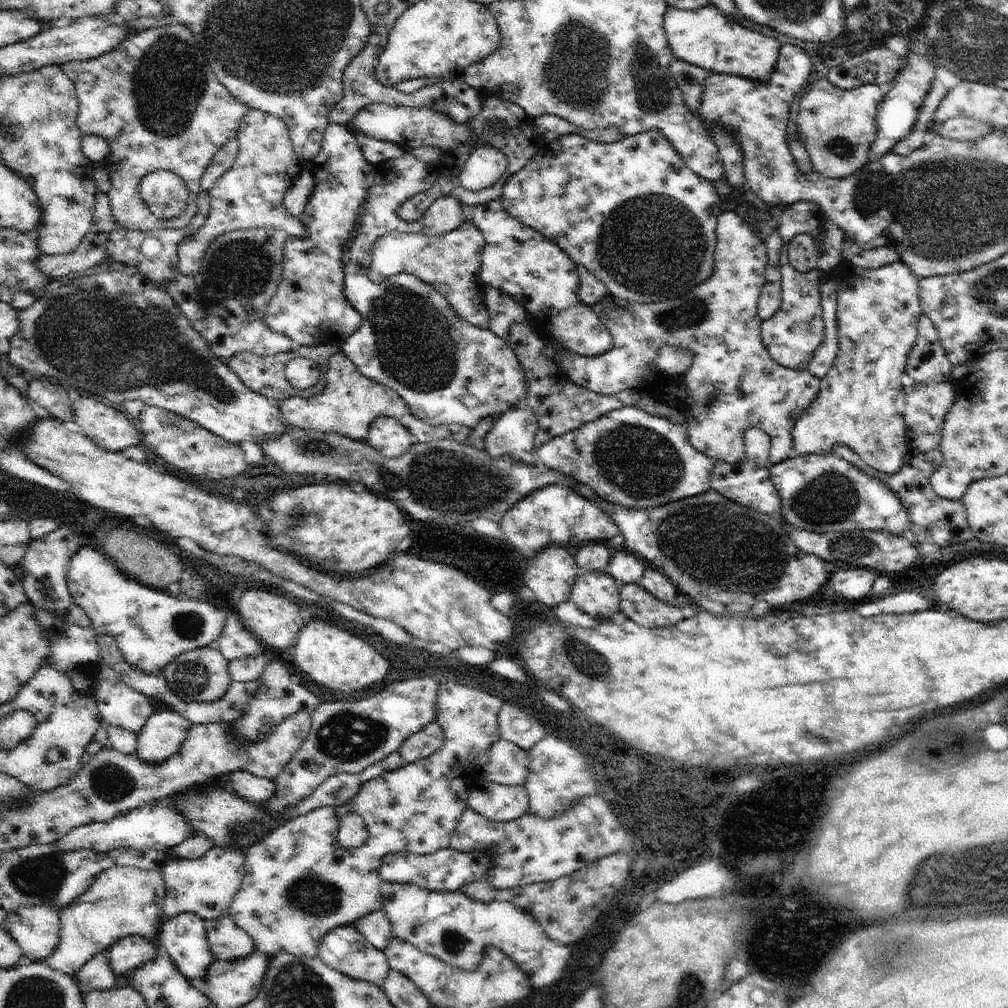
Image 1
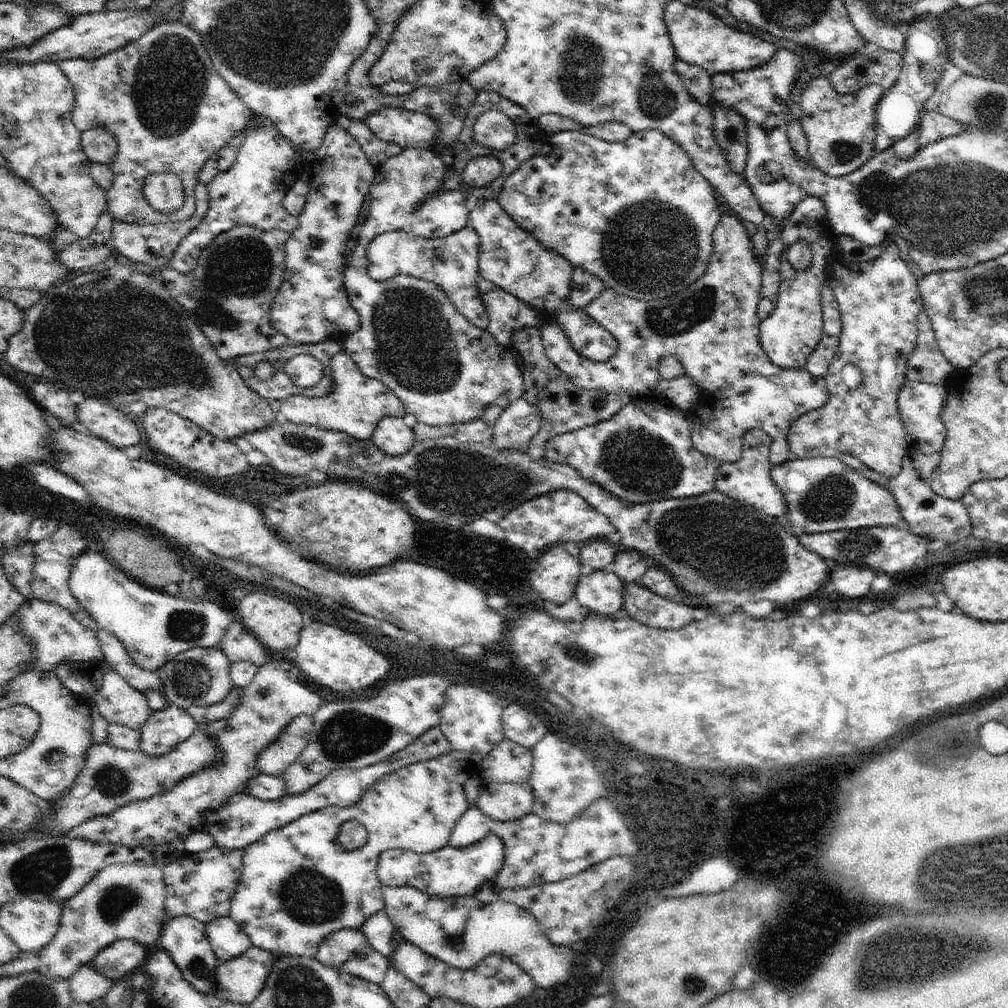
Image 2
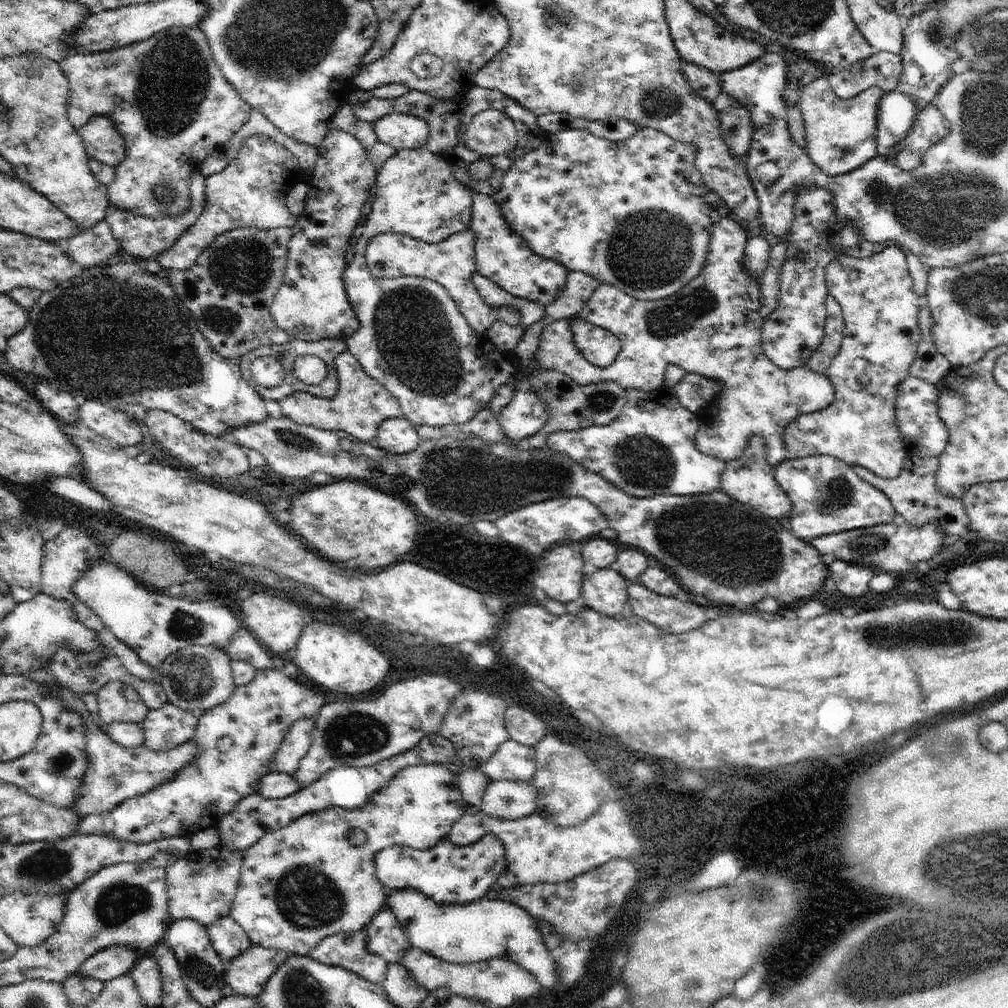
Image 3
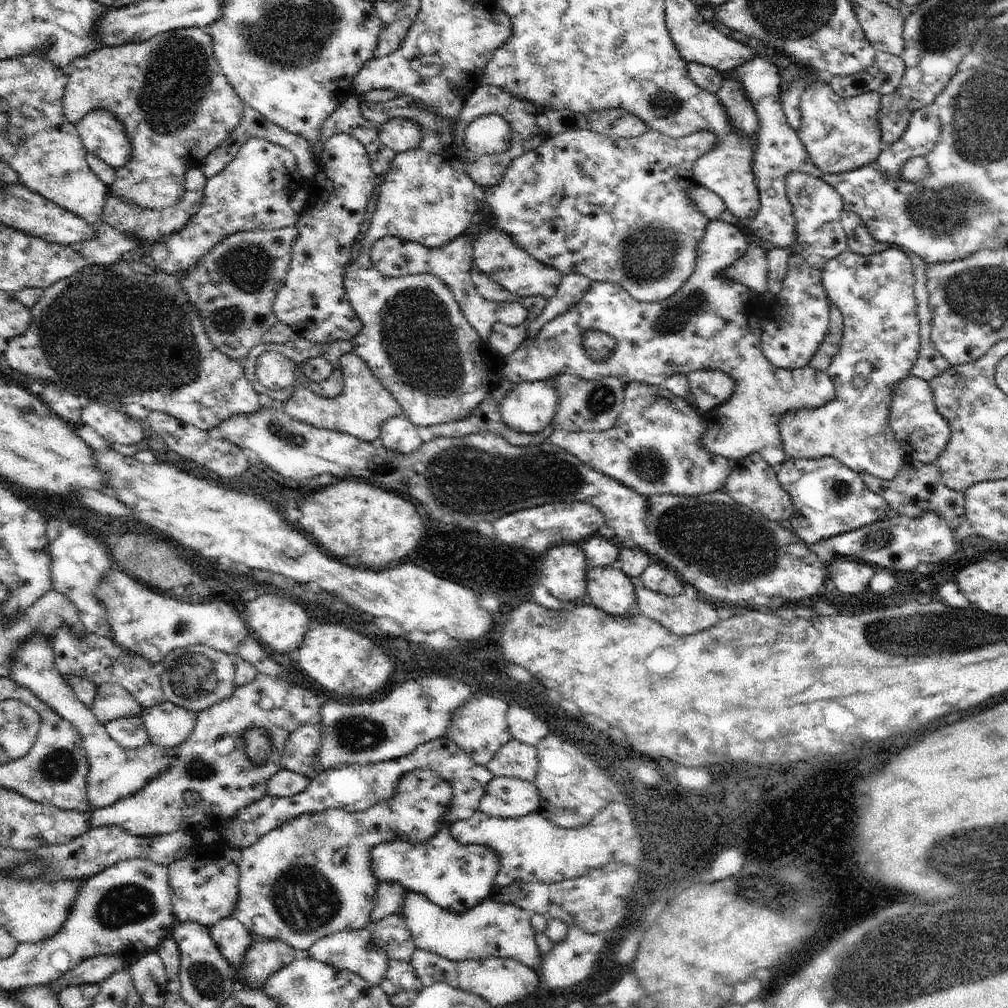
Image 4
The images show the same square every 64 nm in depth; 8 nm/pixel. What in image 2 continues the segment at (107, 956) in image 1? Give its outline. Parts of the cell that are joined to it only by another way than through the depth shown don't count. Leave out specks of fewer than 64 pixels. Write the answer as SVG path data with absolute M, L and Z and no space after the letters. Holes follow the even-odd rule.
M93 964L83 966L69 982L67 982L67 990L73 996L75 1002L81 1004L91 1004L93 1000L99 1000L103 996L107 996L113 988L117 986L117 982L113 978L107 978L103 972L99 972Z

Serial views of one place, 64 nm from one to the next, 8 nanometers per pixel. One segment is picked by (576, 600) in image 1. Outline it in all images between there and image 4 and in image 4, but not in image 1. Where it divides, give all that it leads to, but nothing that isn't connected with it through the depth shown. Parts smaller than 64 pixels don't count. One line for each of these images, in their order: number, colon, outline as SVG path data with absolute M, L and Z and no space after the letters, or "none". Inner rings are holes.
2: M597 570L579 578L573 598L581 608L587 608L589 614L617 618L623 608L623 590L625 584L615 574Z
3: M603 568L593 570L593 574L583 576L579 598L587 610L595 610L605 616L623 616L627 614L627 588L633 582L625 580L615 570Z
4: M601 568L601 570L587 570L585 574L587 594L585 602L611 614L611 616L627 616L633 610L635 594L633 594L633 580L623 574L621 570Z

